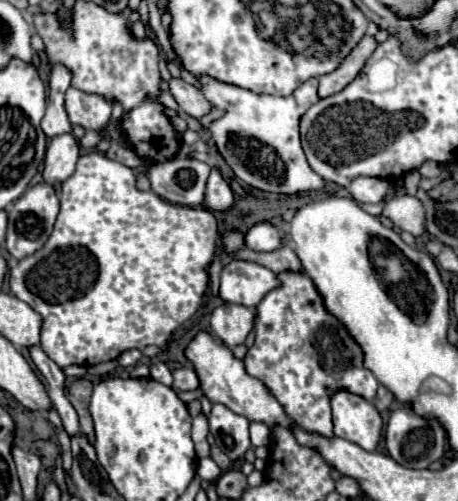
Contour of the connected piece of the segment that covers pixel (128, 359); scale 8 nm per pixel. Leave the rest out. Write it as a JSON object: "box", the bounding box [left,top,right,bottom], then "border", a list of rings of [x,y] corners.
{"box":[117,349,143,367],"border":[[[129,349],[129,351],[121,353],[117,361],[119,361],[121,367],[133,367],[133,365],[137,365],[137,361],[139,361],[141,357],[143,357],[141,351],[137,351],[137,349]]]}

